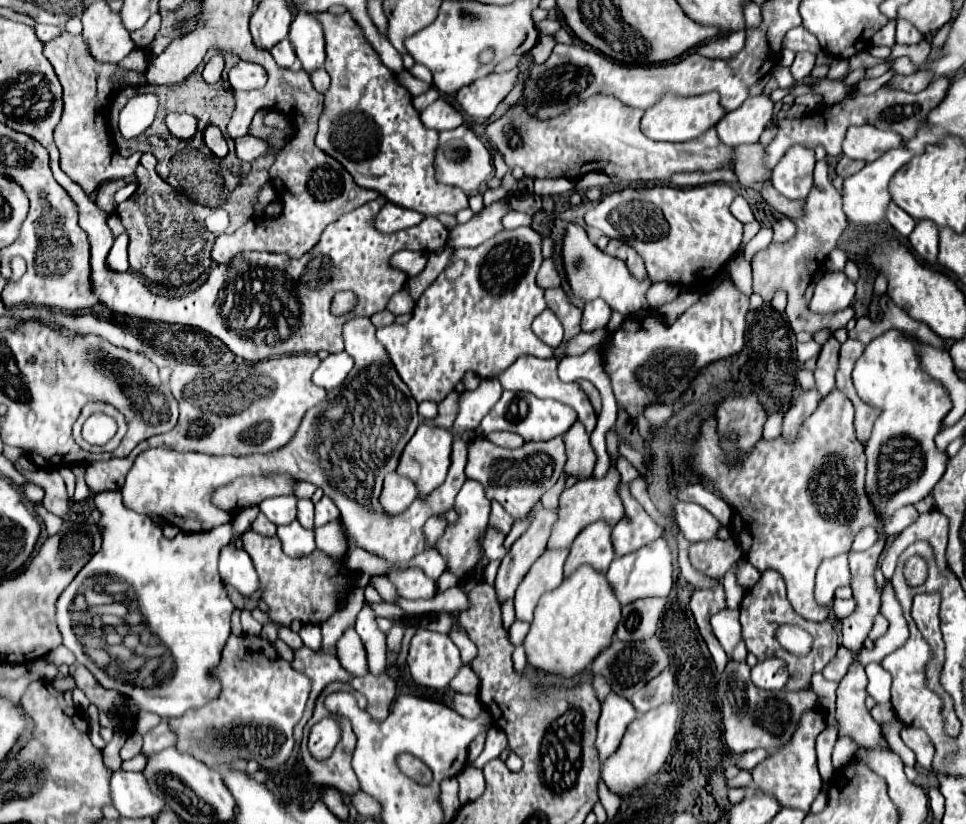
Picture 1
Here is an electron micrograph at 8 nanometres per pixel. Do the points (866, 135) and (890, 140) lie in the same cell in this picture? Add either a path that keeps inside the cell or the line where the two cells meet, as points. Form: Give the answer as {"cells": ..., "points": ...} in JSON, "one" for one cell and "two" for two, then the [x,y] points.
{"cells":"one","points":[[878,134]]}

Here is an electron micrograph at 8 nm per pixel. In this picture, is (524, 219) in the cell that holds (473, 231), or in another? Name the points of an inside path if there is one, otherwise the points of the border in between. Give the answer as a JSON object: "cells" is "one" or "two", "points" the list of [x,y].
{"cells":"two","points":[[504,229],[504,216],[506,216],[506,214],[509,214],[510,212],[513,212],[514,210]]}

